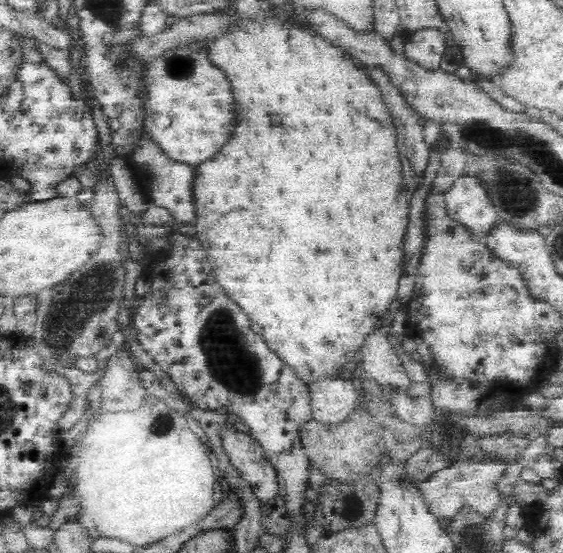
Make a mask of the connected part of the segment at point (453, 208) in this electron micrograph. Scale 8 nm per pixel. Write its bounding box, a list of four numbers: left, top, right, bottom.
[443,176,499,239]

